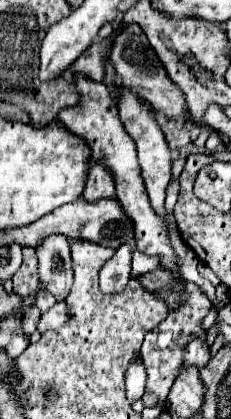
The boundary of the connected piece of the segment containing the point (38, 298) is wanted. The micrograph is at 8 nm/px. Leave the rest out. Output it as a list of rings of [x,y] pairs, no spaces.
[[[41,291],[35,294],[35,306],[39,308],[41,313],[46,312],[49,308],[56,304],[55,298],[53,298],[53,302],[49,302],[51,298],[53,298],[53,295],[47,291]]]

